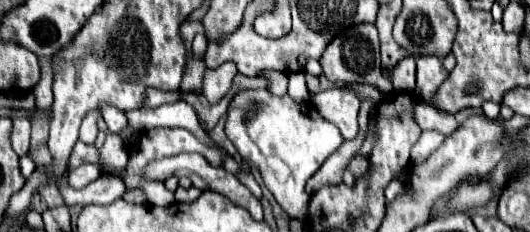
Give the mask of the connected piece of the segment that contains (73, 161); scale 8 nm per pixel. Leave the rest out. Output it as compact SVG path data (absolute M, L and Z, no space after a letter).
M79 140L79 142L73 146L73 152L71 152L68 160L68 169L77 168L83 163L101 164L101 162L99 162L99 150L97 150L95 146L85 144L85 142Z

